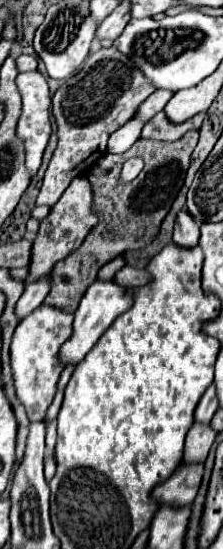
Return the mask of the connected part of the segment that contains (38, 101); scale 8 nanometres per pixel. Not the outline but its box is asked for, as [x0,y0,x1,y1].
[18,71,50,177]

